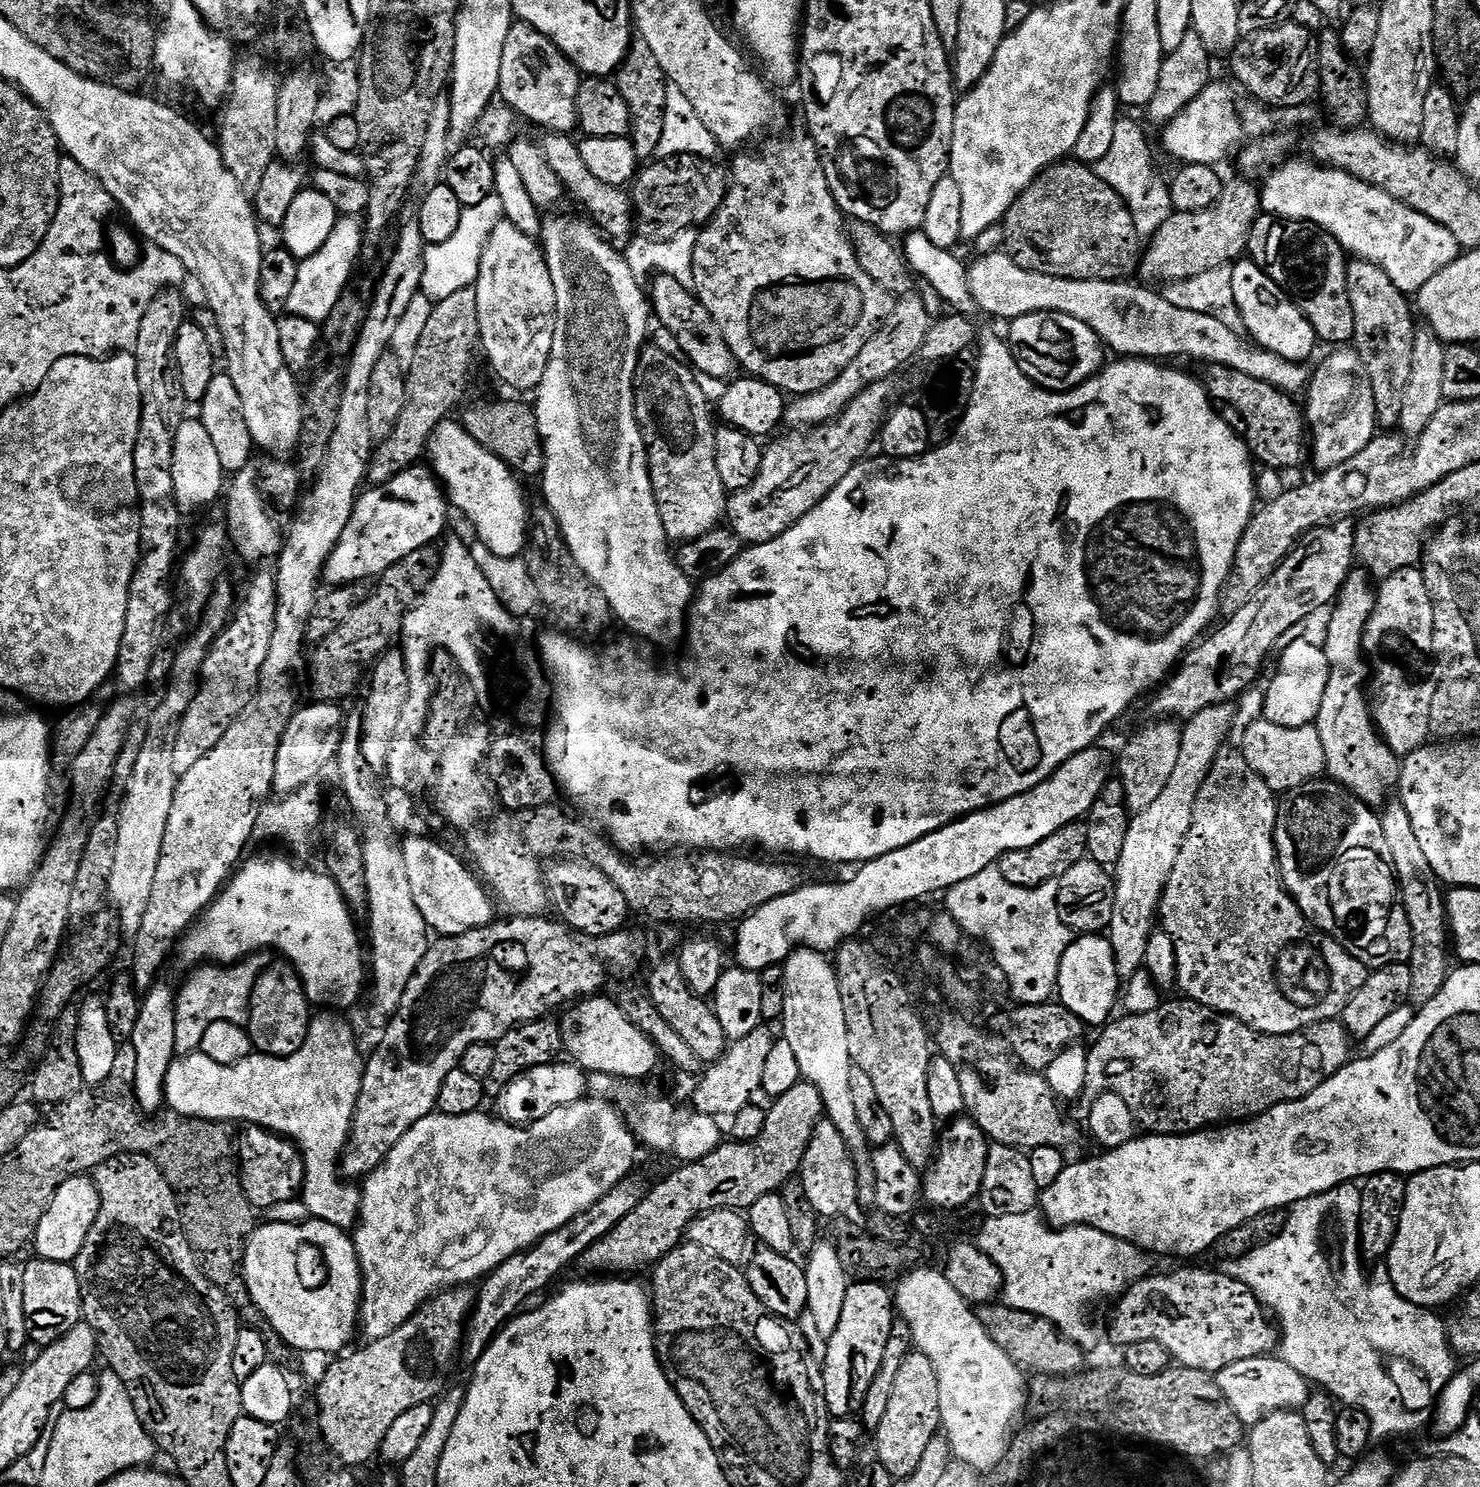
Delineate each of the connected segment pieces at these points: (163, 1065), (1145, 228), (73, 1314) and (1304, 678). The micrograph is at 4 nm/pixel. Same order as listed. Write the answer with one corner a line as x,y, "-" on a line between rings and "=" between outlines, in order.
153,986
147,989
130,1041
130,1048
136,1051
136,1080
134,1079
136,1097
140,1103
140,1111
145,1114
159,1113
165,1107
164,1083
176,1051
174,1042
176,996
170,989
160,987
=
1134,129
1132,136
1126,137
1125,140
1123,135
1117,134
1114,146
1110,146
1106,158
1099,160
1094,167
1098,178
1102,178
1102,182
1106,182
1106,186
1114,189
1126,202
1134,218
1137,236
1151,238
1160,229
1162,222
1172,216
1174,209
1169,181
1160,177
1160,172
1152,161
1152,148
1148,145
1142,129
=
32,1258
29,1264
23,1265
24,1309
26,1310
26,1326
28,1339
33,1345
47,1346
58,1342
58,1338
74,1330
76,1324
81,1323
84,1303
82,1290
78,1282
78,1274
71,1263
63,1264
53,1260
=
1303,638
1293,642
1279,653
1280,665
1264,692
1263,719
1272,724
1287,728
1306,726
1315,721
1318,706
1322,706
1324,684
1328,681
1328,663
1323,647
1319,643
1311,644
1309,640

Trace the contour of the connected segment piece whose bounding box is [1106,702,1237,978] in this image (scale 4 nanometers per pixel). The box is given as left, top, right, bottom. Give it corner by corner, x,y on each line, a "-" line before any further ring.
1232,702
1215,704
1194,714
1186,721
1180,733
1178,762
1174,765
1173,772
1170,773
1170,782
1166,782
1166,790
1162,790
1162,794
1158,794
1158,798
1154,802
1150,802
1150,806
1146,806
1146,810
1135,813
1129,819
1126,842
1122,846
1122,858
1118,858
1114,869
1116,881
1114,914
1110,918
1110,926
1106,933
1106,939
1112,943
1118,974
1122,978
1129,978
1144,968
1146,942
1152,937
1158,924
1160,899
1164,893
1164,887
1170,878
1170,870
1174,870
1174,862
1178,862
1182,842
1186,842
1186,834
1190,834
1190,826
1194,822
1194,804
1198,802
1198,794
1210,774
1212,763
1216,761
1216,755
1229,743
1232,723
1235,722
1236,707
1237,705

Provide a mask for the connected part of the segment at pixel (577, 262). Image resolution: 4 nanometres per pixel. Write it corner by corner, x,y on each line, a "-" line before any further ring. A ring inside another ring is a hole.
552,216
543,221
539,239
542,241
544,257
550,270
550,278
554,278
554,298
556,299
556,325
554,326
554,346
550,350
550,362
546,366
546,374
542,374
542,382
534,390
534,407
538,434
544,443
544,500
543,503
558,518
562,534
566,538
566,546
570,546
570,554
577,566
584,571
584,576
602,593
608,603
609,613
616,616
636,636
644,640
653,640
656,644
672,644
683,637
686,632
686,613
694,599
694,584
682,574
676,564
676,557
670,551
670,541
662,526
662,518
658,514
658,502
654,498
652,479
648,469
648,447
644,444
644,435
636,417
636,371
640,354
646,347
644,339
648,336
648,316
650,320
650,300
640,289
641,277
636,276
628,265
625,253
615,243
609,242
606,236
591,219
579,220
576,216

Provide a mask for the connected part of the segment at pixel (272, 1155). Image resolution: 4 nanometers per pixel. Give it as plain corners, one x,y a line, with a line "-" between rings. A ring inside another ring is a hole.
248,1126
238,1136
238,1159
242,1190
252,1207
267,1210
278,1202
290,1202
301,1195
304,1186
304,1159
291,1140
268,1132
265,1128

